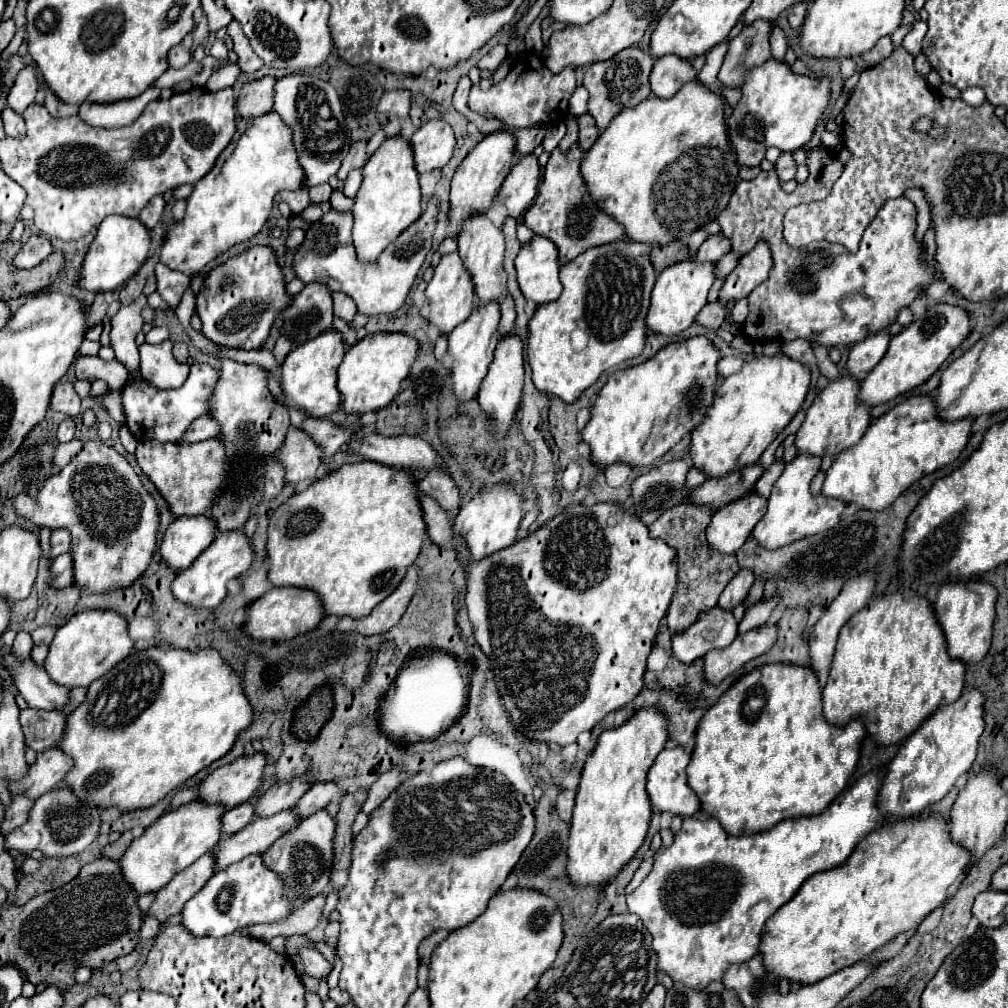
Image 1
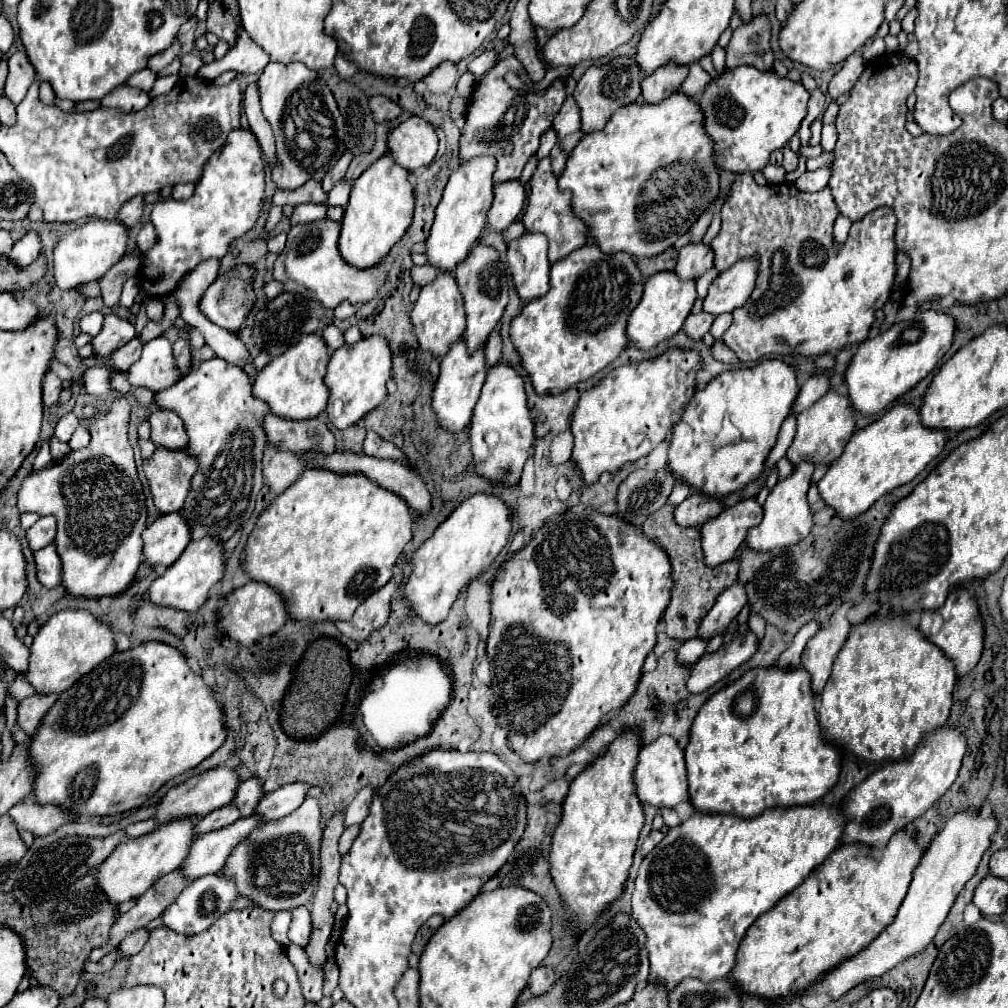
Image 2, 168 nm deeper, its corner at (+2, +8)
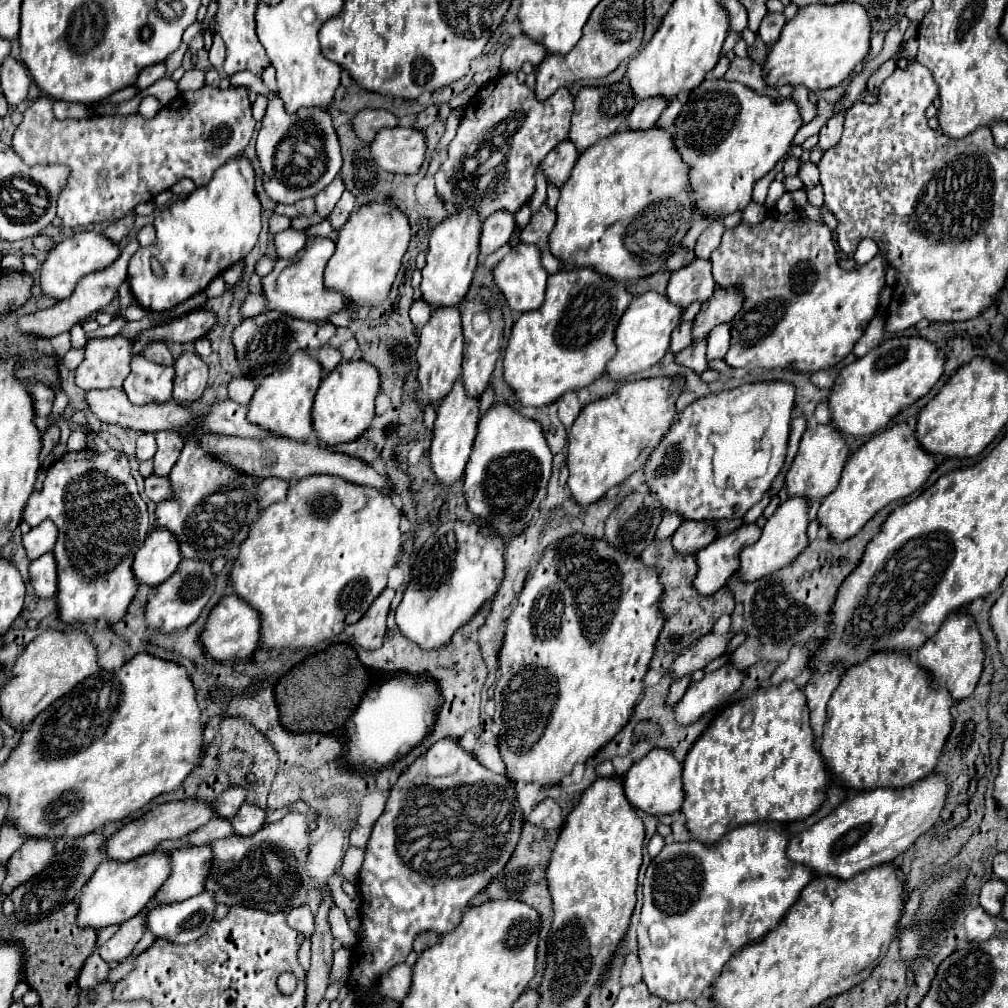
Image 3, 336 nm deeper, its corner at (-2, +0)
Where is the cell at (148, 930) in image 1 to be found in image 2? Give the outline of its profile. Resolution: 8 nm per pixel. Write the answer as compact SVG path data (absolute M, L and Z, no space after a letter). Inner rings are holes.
M138 929L136 933L130 933L122 943L120 943L120 955L122 957L132 957L132 955L136 955L142 947L144 947L144 943L146 943L146 939L148 939L148 931L146 929Z

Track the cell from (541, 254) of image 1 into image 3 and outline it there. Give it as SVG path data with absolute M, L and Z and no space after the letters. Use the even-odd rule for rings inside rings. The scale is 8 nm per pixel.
M520 243L516 245L494 269L494 279L500 285L508 305L512 311L516 313L526 313L526 311L534 311L540 309L544 303L544 293L546 293L546 279L548 273L542 267L540 261L540 249L536 245L526 245Z

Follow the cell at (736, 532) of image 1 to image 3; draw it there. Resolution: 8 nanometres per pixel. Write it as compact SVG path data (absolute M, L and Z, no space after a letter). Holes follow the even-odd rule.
M744 523L736 531L716 537L708 547L700 549L696 553L696 561L700 565L694 579L696 591L700 591L700 595L712 595L724 587L728 577L740 567L742 549L756 543L760 535L762 529L756 523Z

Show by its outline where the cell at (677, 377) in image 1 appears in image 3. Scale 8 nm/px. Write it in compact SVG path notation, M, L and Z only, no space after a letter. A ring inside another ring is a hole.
M652 377L652 379L636 379L622 383L612 395L602 397L598 401L588 403L578 419L574 421L570 433L568 433L568 489L572 497L580 505L590 505L602 499L608 489L620 485L624 479L628 479L634 471L642 469L656 445L662 441L662 437L668 433L672 419L676 415L676 399L684 391L684 383L680 377Z

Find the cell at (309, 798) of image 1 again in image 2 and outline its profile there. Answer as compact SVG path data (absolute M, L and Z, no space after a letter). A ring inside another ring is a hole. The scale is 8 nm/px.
M306 783L282 785L274 793L264 795L264 801L260 801L260 805L256 805L254 815L264 817L264 821L286 817L288 813L298 809L298 805L302 805L302 801L306 797L306 789L308 789Z

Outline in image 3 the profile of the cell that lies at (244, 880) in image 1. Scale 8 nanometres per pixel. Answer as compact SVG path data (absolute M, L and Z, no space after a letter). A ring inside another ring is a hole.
M204 891L180 903L158 905L148 913L148 929L172 943L190 943L202 937L214 921L216 899Z

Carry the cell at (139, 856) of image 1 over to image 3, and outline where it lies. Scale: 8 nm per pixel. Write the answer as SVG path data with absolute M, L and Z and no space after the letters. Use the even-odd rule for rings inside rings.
M158 851L140 855L132 861L112 861L112 859L104 861L104 865L96 869L88 885L84 885L84 889L80 891L78 899L80 927L102 929L114 923L120 925L130 917L138 915L148 905L148 901L158 893L162 883L170 877L170 871L172 871L170 855Z

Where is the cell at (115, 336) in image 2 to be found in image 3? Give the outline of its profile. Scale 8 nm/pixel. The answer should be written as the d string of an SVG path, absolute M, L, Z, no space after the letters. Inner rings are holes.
M126 335L90 339L86 357L76 369L76 385L90 389L122 389L130 371L134 341Z

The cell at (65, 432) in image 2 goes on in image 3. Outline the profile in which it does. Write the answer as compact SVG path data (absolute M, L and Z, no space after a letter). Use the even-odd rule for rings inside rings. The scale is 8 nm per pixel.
M74 429L68 439L68 451L82 451L86 447L86 431Z

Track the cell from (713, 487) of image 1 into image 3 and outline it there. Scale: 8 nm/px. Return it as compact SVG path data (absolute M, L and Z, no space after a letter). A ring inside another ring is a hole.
M682 521L682 525L676 529L672 537L672 545L676 551L696 553L698 549L712 543L712 539L716 539L714 521Z

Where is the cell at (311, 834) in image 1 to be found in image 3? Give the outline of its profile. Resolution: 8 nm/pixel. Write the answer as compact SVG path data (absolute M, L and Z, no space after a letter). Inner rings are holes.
M290 811L276 823L264 825L254 835L232 835L224 841L212 843L214 861L206 881L206 891L214 891L218 903L244 905L268 913L288 913L304 905L312 889L312 877L306 863L310 855L310 827L308 815Z

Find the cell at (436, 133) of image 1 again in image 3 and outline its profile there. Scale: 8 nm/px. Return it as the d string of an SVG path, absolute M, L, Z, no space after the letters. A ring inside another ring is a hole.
M392 127L382 129L372 141L372 157L376 163L390 173L414 175L424 163L426 135L418 129Z

